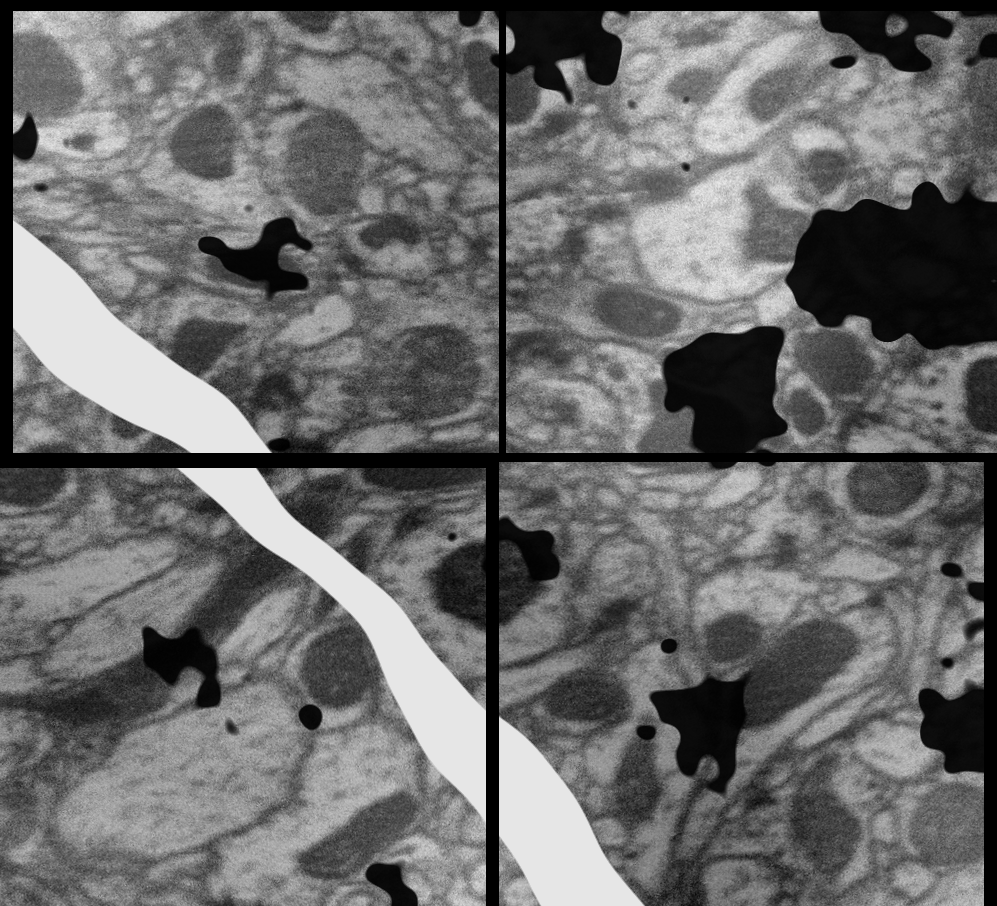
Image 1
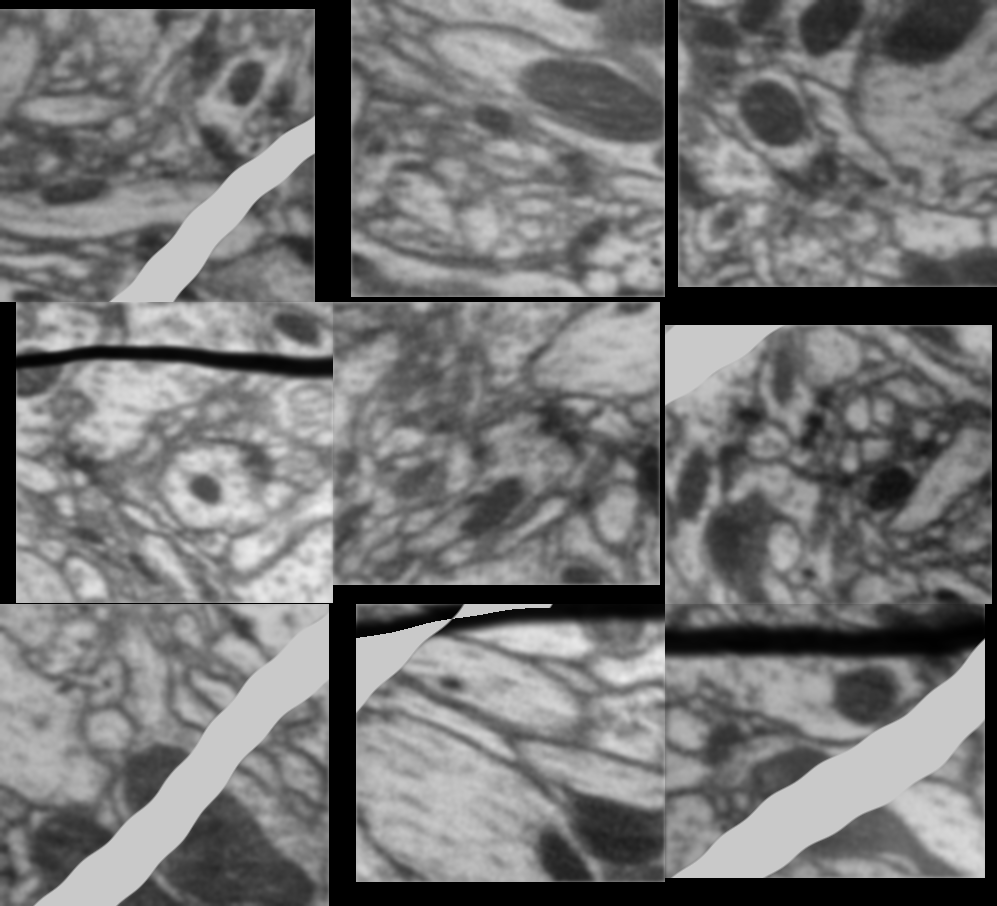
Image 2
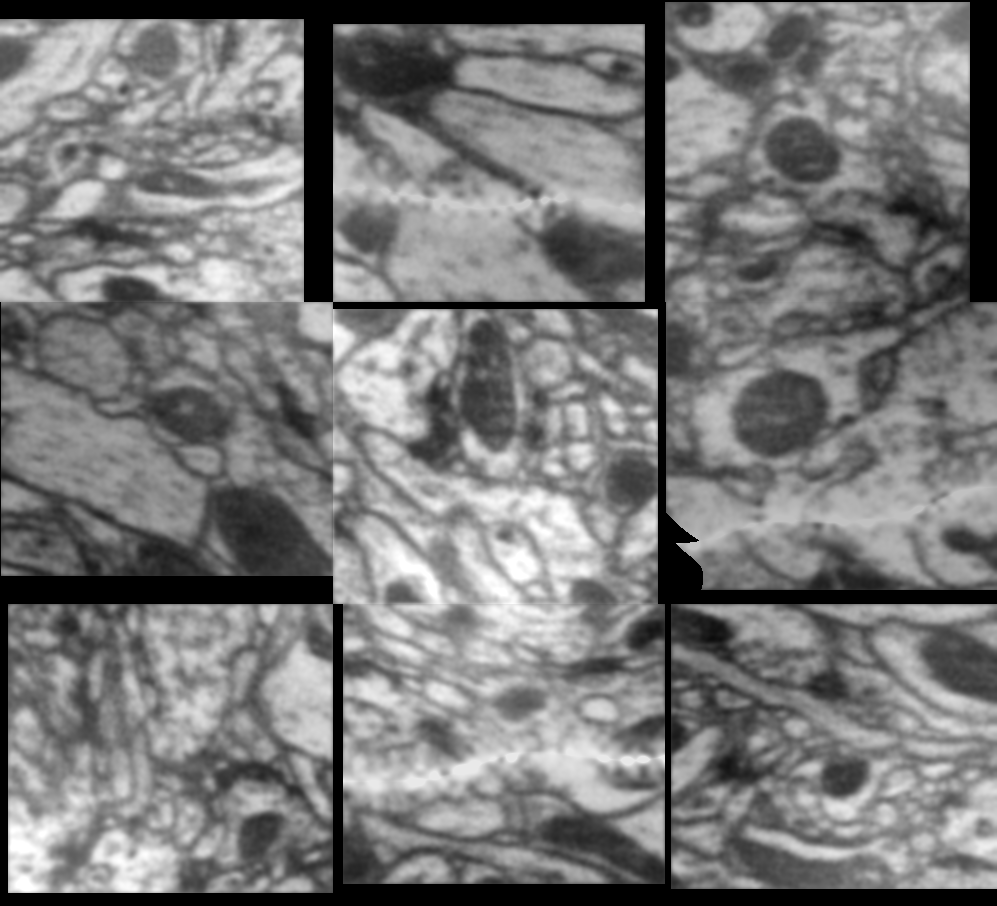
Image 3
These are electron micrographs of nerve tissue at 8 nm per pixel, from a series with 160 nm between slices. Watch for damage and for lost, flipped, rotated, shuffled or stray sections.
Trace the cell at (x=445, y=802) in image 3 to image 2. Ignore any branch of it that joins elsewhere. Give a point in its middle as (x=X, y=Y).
(x=246, y=554)

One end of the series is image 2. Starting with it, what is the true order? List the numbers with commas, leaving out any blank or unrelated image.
2, 3, 1

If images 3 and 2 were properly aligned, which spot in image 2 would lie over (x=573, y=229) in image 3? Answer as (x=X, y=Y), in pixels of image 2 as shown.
(x=607, y=807)

